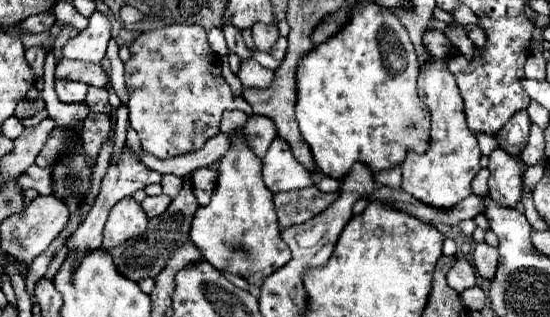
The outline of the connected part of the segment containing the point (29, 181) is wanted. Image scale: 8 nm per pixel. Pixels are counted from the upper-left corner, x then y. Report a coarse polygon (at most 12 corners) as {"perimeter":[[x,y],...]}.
{"perimeter":[[38,165],[28,167],[18,177],[22,191],[36,189],[50,195],[50,169]]}

